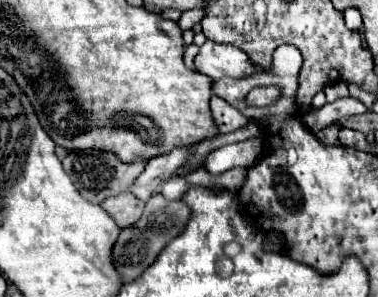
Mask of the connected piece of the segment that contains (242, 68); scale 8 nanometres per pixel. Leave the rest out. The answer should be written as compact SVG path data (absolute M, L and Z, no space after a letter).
M215 41L203 43L199 55L195 57L195 67L213 81L221 77L239 79L239 75L253 75L257 71L257 67L241 49L233 45L219 45Z

